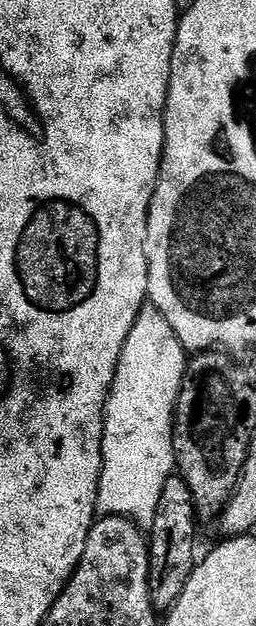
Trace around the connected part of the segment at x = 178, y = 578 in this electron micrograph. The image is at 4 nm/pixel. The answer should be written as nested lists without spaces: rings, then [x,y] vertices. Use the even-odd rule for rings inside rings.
[[[174,474],[167,478],[163,494],[159,494],[159,510],[148,533],[149,541],[149,593],[154,608],[168,610],[177,605],[195,567],[193,539],[197,536],[197,510],[193,506],[191,490],[185,479]]]

